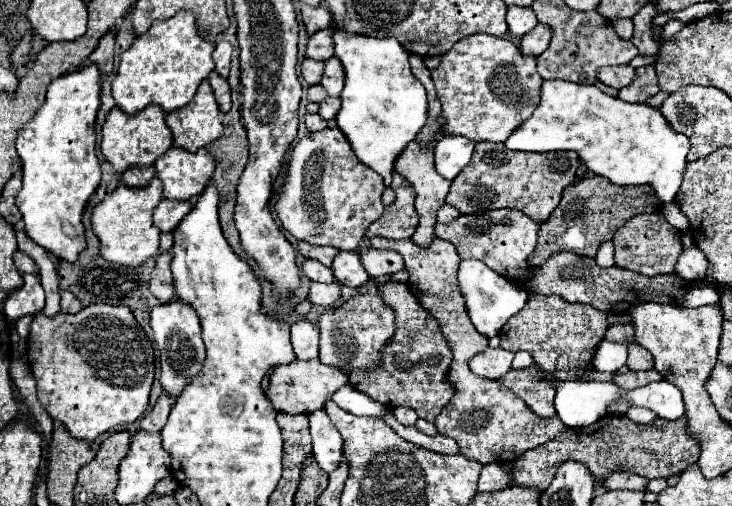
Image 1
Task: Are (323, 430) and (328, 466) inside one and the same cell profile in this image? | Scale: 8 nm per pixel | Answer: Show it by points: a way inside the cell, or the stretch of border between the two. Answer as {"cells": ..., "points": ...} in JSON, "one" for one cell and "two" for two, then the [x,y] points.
{"cells":"one","points":[[323,449]]}

